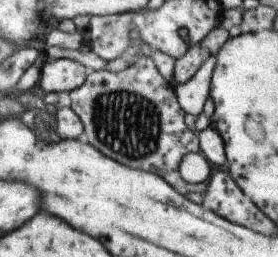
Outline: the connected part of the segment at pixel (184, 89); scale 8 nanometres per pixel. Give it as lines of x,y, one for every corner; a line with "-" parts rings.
209,56
186,82
175,86
178,104
186,114
198,116
202,113
202,106
209,95
209,82
214,65
215,56

